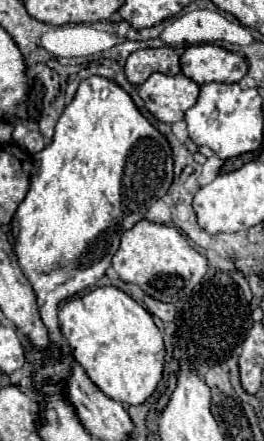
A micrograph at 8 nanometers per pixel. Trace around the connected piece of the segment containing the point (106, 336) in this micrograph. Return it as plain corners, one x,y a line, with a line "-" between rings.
99,287
65,301
59,323
73,359
107,397
123,405
141,405
153,395
163,375
165,349
153,317
137,301
117,287

